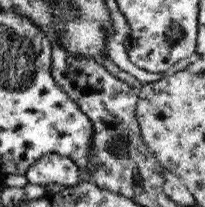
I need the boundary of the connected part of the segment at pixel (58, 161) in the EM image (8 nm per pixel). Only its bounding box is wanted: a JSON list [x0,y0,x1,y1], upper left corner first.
[25,154,81,186]

